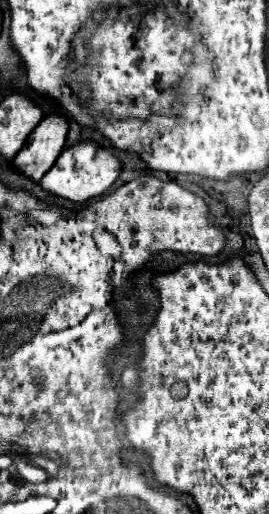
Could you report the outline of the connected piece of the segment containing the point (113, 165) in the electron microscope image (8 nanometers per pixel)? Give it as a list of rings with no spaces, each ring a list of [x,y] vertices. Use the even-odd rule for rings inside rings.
[[[82,141],[82,143],[76,143],[62,151],[62,155],[56,159],[54,167],[42,177],[40,187],[48,195],[62,197],[70,203],[82,205],[88,199],[102,195],[118,179],[118,175],[120,175],[120,161],[108,149],[102,149],[92,141]]]

